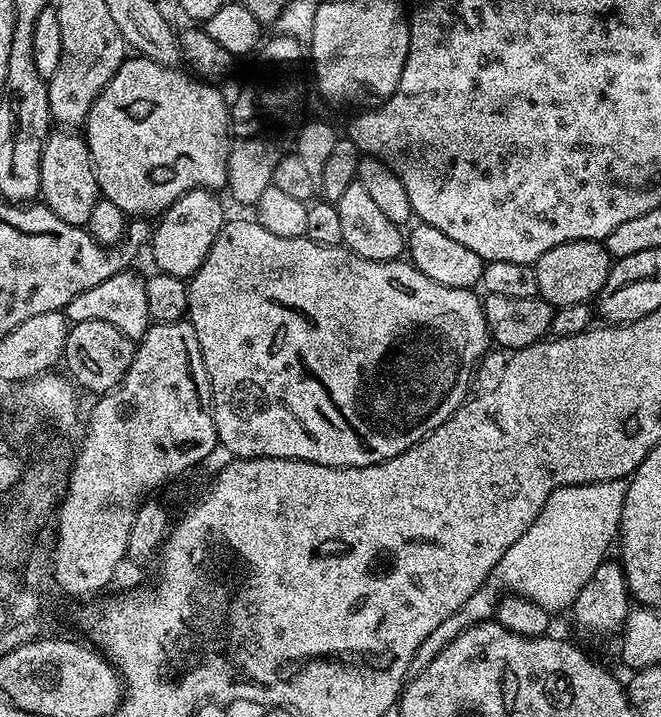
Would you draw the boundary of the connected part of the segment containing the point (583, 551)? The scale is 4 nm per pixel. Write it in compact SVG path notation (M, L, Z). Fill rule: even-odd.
M607 480L597 484L575 484L554 490L542 506L538 518L502 554L494 573L494 580L504 587L505 593L513 596L521 596L538 606L545 608L548 613L556 614L559 608L571 609L572 604L578 598L578 590L590 582L590 574L598 570L598 566L609 555L608 547L614 544L614 529L620 522L620 505L626 498L628 480Z

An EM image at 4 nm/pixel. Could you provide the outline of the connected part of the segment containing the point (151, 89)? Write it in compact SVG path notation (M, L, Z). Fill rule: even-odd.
M139 54L133 55L131 58L125 58L122 66L118 66L114 78L110 78L110 82L98 94L88 119L82 125L82 135L87 140L88 149L92 155L92 168L96 172L96 181L100 187L101 197L114 202L114 206L118 206L118 210L122 210L125 216L129 218L146 218L154 212L156 212L155 214L162 214L174 201L182 198L182 194L186 194L190 190L195 188L220 190L228 183L228 150L230 147L229 101L224 101L224 96L216 89L217 85L215 83L193 78L187 71L184 71L185 73L176 71L180 70L167 64L159 64L153 60L147 60L145 56Z

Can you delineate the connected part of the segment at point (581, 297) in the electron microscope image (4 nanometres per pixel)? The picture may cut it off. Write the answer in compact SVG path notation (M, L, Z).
M571 240L562 246L554 246L554 250L546 250L546 254L542 254L534 265L538 296L554 309L589 303L600 295L613 263L613 257L598 240Z

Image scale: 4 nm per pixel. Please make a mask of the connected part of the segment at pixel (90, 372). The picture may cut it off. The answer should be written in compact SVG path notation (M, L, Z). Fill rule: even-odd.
M78 322L68 329L63 367L67 375L81 389L95 394L107 394L124 381L124 376L134 362L136 344L129 336L122 334L118 326L110 326L110 322Z

